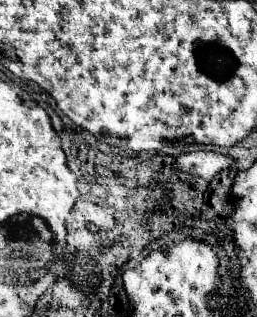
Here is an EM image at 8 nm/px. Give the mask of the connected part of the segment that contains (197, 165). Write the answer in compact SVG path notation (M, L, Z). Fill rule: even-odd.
M194 151L194 153L184 153L178 155L174 161L174 167L182 173L190 173L190 175L198 175L206 181L210 181L216 173L220 173L222 169L228 169L232 165L232 159L220 153L212 153L212 151Z

